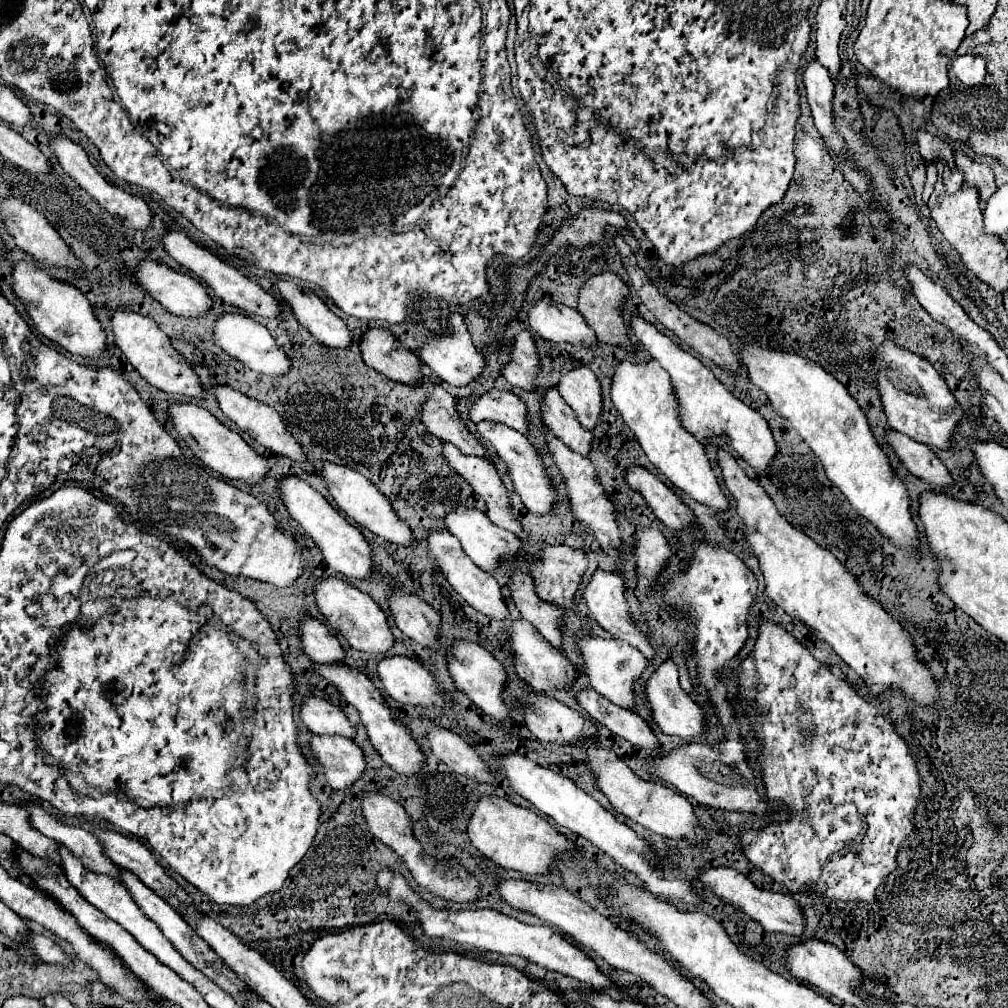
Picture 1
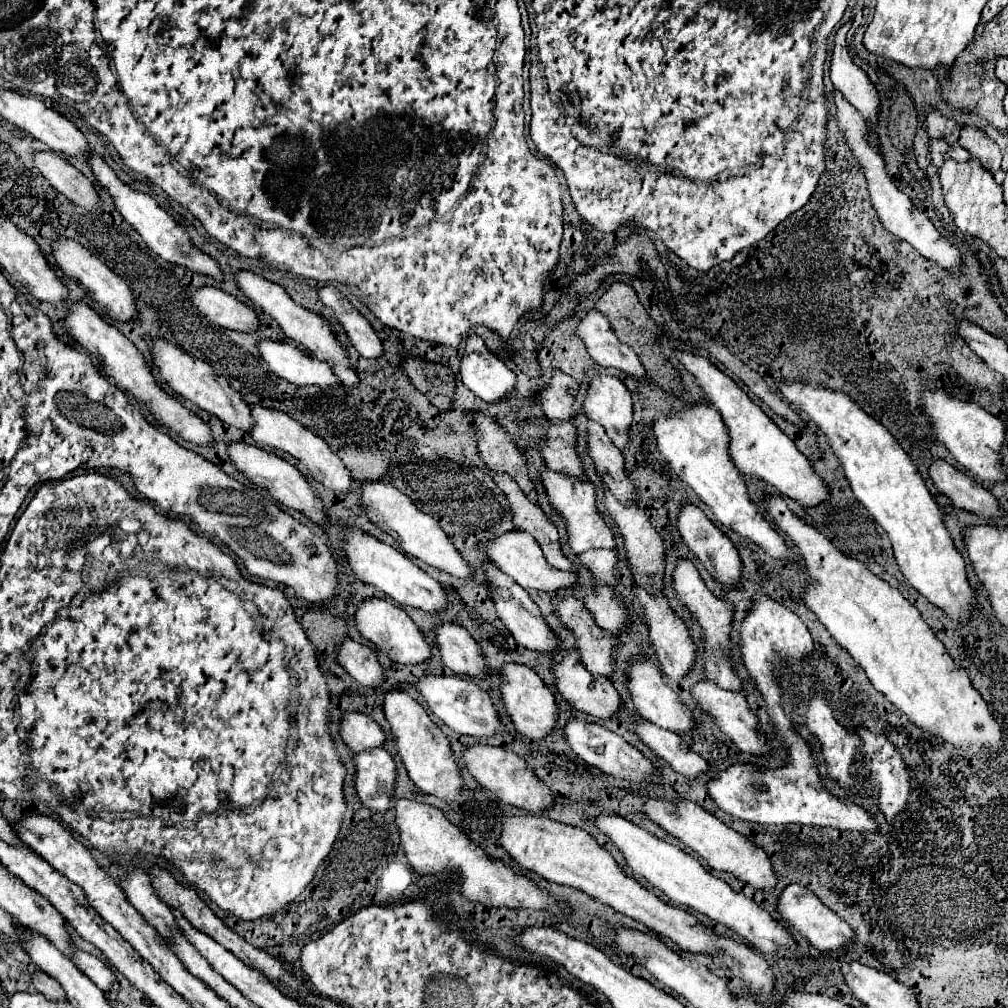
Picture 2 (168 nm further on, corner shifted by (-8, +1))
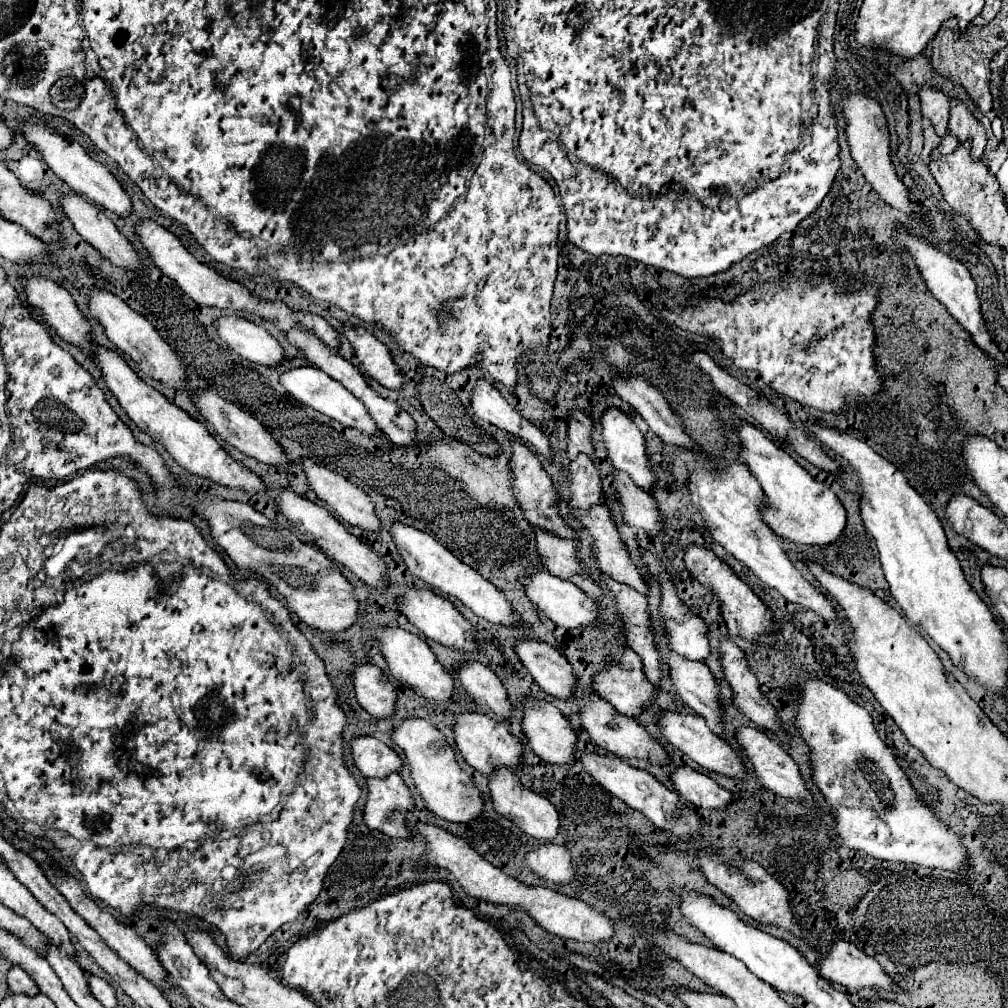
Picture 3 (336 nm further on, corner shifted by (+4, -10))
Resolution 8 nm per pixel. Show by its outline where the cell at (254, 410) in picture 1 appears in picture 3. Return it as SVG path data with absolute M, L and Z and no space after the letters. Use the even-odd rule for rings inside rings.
M310 458L302 460L302 468L318 498L324 500L344 522L374 534L380 532L382 526L374 512L374 502L364 490L350 484L342 474L330 472L326 466L320 466Z

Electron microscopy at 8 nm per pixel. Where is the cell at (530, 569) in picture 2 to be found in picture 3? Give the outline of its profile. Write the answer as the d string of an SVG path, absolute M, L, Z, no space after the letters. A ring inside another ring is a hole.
M538 568L538 572L524 580L524 590L528 594L528 598L540 606L540 612L544 612L554 624L564 626L564 628L580 628L580 626L594 626L598 622L598 604L594 598L590 598L588 594L584 594L578 586L574 586L568 580L560 580L552 574L546 576L546 572L542 568Z

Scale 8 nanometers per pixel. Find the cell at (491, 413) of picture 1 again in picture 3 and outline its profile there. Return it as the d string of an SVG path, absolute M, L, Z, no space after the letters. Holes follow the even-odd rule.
M578 456L570 464L572 474L572 508L590 508L606 502L606 494L602 490L602 474L594 466L592 458Z

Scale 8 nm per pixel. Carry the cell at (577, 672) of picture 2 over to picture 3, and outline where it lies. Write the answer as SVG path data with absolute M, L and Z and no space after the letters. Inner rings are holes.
M592 694L590 698L590 706L586 706L586 710L580 712L582 718L582 728L590 734L590 738L600 746L606 748L608 752L620 756L620 758L638 758L638 760L646 760L658 766L666 766L670 764L668 754L664 750L664 746L652 738L644 726L640 726L636 720L622 716L616 708L612 708L612 704L608 704L606 700L600 700L596 694Z

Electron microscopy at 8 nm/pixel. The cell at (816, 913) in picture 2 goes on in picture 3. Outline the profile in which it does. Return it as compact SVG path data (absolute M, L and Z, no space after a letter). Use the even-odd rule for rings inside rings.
M844 940L834 942L826 960L818 964L818 970L826 980L846 988L874 988L892 994L904 990L884 972L876 958L866 956L860 948L856 948L856 944Z

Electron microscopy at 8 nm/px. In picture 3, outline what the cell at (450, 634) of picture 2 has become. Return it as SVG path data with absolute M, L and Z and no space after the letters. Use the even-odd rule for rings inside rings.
M480 662L464 664L458 670L458 678L480 710L496 714L498 720L510 718L512 706L508 702L508 692L500 678L488 666Z

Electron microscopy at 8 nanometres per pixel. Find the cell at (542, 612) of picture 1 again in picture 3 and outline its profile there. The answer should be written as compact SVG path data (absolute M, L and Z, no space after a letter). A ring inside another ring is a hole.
M640 658L638 662L628 662L628 668L612 668L612 664L606 664L606 668L594 676L594 688L628 718L638 718L656 696L654 686L642 670Z

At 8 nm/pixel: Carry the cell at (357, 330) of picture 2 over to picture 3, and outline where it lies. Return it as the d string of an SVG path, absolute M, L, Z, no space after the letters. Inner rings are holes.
M346 326L346 338L350 340L356 358L360 360L370 378L390 390L398 390L404 386L404 378L400 374L400 368L392 360L388 346L380 342L372 332L368 332L366 328L358 332L356 328Z

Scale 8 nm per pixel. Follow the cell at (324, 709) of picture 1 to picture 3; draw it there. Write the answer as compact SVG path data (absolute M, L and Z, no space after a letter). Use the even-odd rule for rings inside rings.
M360 736L352 742L352 756L358 770L368 778L386 778L392 772L400 772L404 762L402 758L388 748L384 742L372 736Z

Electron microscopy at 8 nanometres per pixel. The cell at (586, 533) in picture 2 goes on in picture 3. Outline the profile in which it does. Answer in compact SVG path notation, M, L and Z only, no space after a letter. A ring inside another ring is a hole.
M598 506L598 508L590 508L590 510L574 510L574 516L582 522L582 526L594 538L594 556L598 558L600 570L606 572L608 576L612 576L612 580L616 580L620 584L626 584L626 586L638 590L640 594L648 594L650 588L644 582L644 578L642 578L638 566L634 564L634 560L630 558L630 552L628 552L624 540L620 538L618 530L616 530L616 522L614 522L610 510L606 506Z

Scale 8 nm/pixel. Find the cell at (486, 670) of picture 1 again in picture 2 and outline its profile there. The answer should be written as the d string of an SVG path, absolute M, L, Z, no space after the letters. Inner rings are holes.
M504 663L500 669L500 693L502 693L504 709L520 735L540 739L550 733L558 717L558 707L552 691L530 667L524 667L518 663Z

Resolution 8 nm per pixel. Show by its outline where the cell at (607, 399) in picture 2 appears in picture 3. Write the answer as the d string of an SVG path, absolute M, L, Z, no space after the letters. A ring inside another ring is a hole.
M608 408L602 418L602 438L608 450L608 460L612 460L612 464L620 470L626 472L632 480L636 480L636 484L640 484L640 488L644 488L646 492L652 492L656 486L656 474L652 470L652 462L648 458L646 452L646 438L644 434L638 430L638 426L618 408Z

